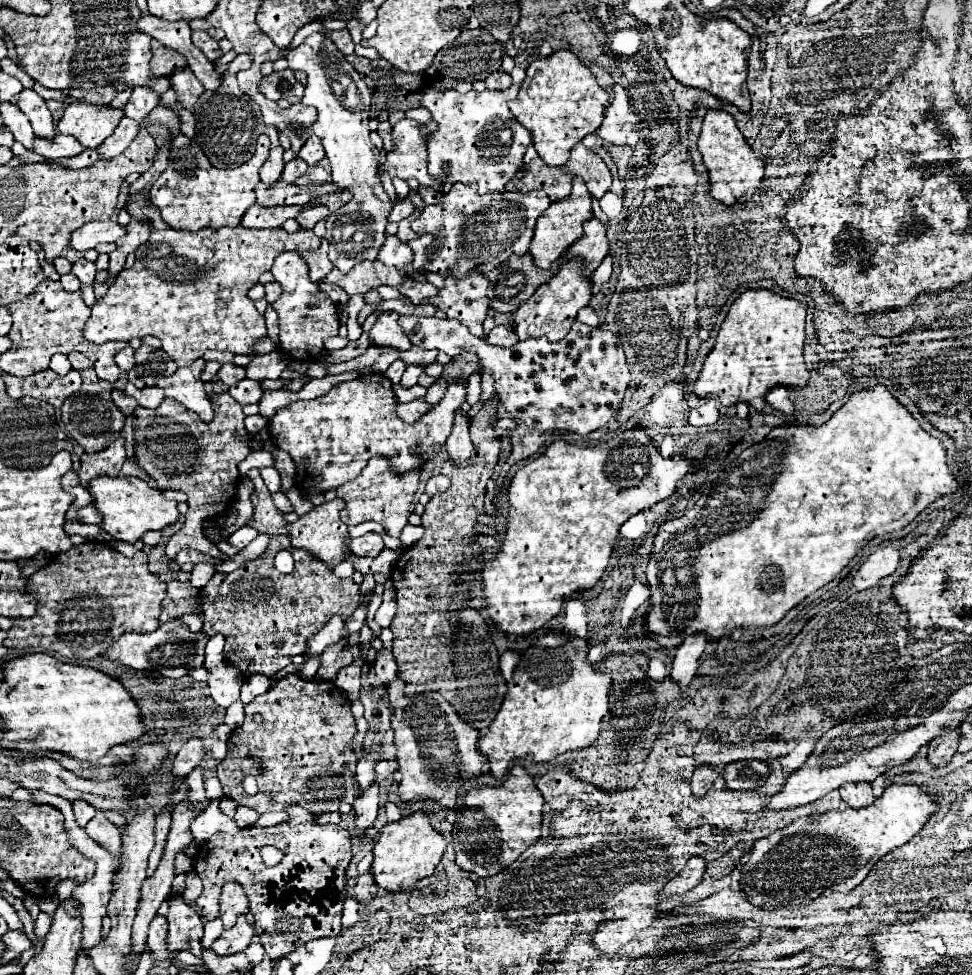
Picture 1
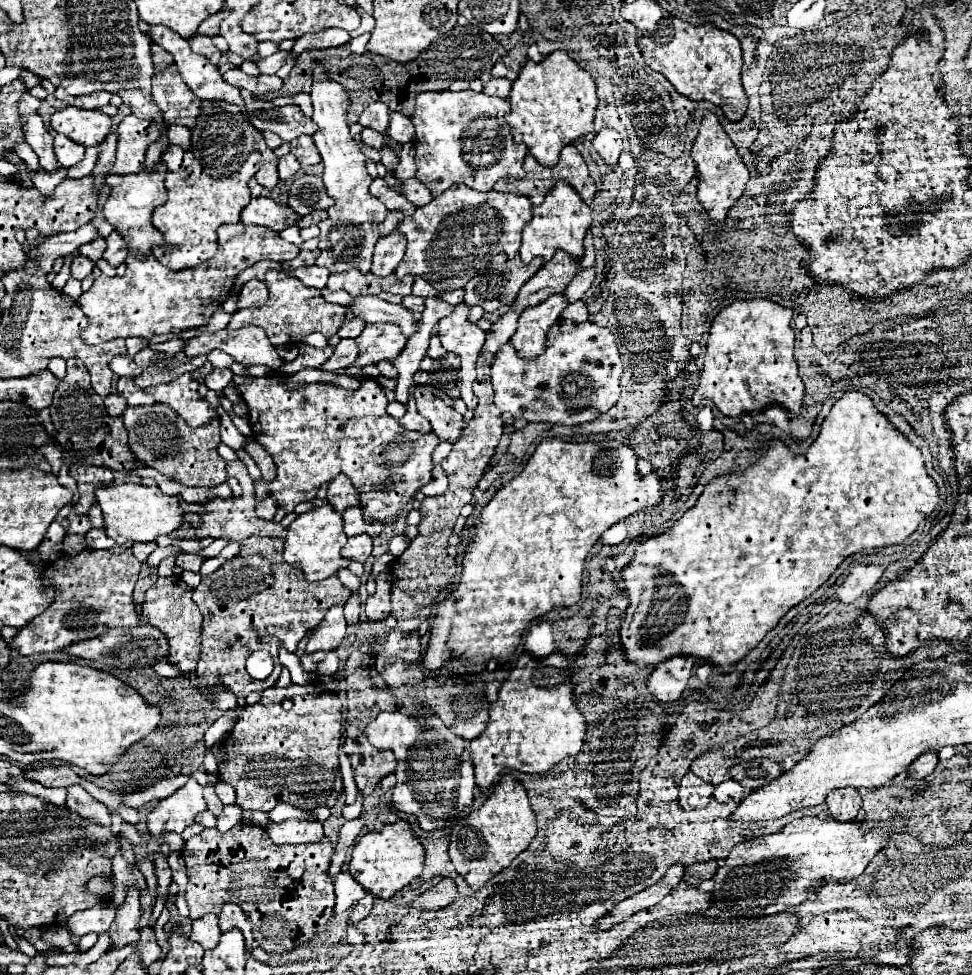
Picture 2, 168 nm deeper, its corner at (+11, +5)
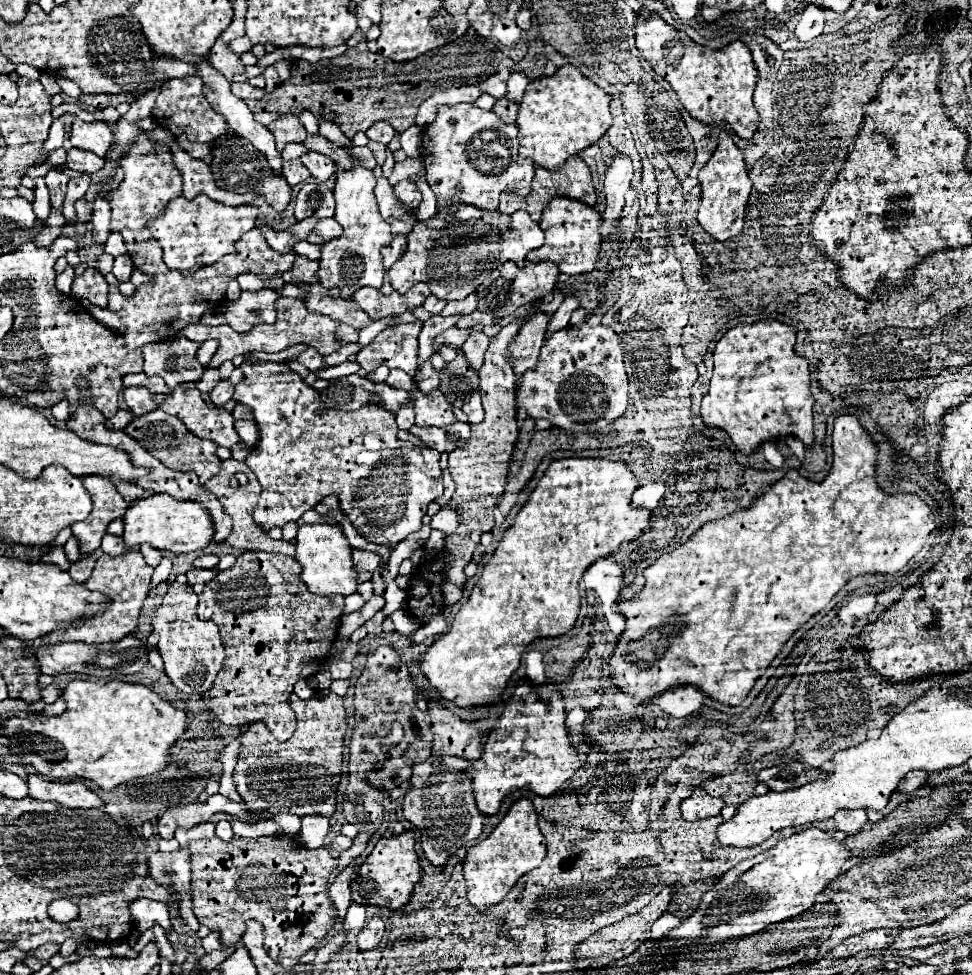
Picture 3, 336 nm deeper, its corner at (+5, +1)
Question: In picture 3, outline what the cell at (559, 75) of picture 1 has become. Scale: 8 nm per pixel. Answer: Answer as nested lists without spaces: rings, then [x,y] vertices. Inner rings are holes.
[[[564,65],[550,77],[530,81],[518,107],[518,141],[520,155],[532,159],[544,169],[560,169],[570,155],[594,145],[612,125],[608,111],[610,95],[592,79],[584,77],[578,67]]]

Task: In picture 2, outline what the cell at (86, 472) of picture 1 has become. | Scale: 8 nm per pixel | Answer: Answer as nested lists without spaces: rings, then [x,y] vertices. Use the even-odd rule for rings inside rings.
[[[77,462],[70,464],[69,472],[76,479],[78,493],[80,493],[80,499],[74,505],[74,511],[76,511],[76,515],[88,515],[88,509],[96,503],[94,491],[98,487],[106,487],[114,481],[112,471],[106,467],[94,467],[94,465],[84,465]]]

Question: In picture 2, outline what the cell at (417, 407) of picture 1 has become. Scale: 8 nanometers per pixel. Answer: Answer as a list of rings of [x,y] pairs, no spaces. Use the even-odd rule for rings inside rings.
[[[414,399],[408,401],[408,407],[406,407],[406,415],[400,419],[400,425],[408,431],[420,431],[420,433],[430,433],[430,423],[416,413],[416,405],[414,405]]]

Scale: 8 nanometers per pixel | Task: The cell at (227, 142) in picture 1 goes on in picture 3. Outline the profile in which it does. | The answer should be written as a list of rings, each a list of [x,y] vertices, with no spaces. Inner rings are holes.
[[[224,135],[214,141],[210,171],[212,171],[214,181],[220,189],[234,191],[234,193],[248,193],[254,187],[258,187],[262,191],[262,195],[266,197],[266,201],[276,211],[284,211],[290,203],[292,191],[290,191],[290,185],[284,181],[284,175],[272,173],[272,169],[268,169],[266,157],[248,139],[244,139],[240,135]]]

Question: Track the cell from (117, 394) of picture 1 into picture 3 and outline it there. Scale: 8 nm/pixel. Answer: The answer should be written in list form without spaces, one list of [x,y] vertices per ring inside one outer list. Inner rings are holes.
[[[118,409],[118,413],[106,421],[106,427],[108,427],[108,429],[126,429],[126,425],[128,425],[132,419],[134,419],[134,415],[132,415],[130,411]]]

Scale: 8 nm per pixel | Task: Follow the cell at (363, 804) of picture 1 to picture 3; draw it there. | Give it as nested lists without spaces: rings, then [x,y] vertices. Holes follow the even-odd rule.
[[[350,863],[330,885],[330,897],[334,901],[334,907],[338,911],[338,917],[344,917],[352,899],[350,899],[350,881],[352,881],[352,873],[354,873],[354,863]]]

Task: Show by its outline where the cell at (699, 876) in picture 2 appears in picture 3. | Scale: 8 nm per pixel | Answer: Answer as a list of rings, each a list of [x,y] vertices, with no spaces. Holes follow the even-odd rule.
[[[706,879],[706,881],[696,881],[696,883],[688,883],[688,885],[678,885],[674,889],[674,897],[668,905],[668,913],[676,915],[676,917],[690,917],[696,907],[702,901],[702,895],[716,883],[716,879]]]

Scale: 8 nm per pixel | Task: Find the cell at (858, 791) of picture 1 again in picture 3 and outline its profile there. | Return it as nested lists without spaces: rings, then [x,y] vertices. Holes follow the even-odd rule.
[[[838,809],[834,815],[834,823],[836,829],[846,833],[846,835],[854,835],[862,829],[862,825],[866,823],[866,811],[864,809]]]

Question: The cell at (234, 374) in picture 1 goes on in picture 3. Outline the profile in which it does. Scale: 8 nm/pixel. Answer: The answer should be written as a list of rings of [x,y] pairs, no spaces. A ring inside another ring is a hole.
[[[222,379],[222,381],[210,391],[210,401],[212,401],[216,407],[222,407],[226,401],[232,399],[232,393],[234,393],[234,385],[232,385],[228,379]]]

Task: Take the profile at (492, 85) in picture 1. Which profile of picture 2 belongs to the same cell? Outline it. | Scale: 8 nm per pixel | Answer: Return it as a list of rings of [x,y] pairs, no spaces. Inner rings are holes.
[[[490,79],[490,81],[484,85],[484,93],[506,99],[506,97],[510,95],[510,87],[512,87],[510,79]]]

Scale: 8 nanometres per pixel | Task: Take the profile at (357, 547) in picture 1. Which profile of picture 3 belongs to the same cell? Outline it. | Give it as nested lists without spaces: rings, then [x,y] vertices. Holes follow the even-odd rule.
[[[352,549],[352,561],[354,561],[356,571],[374,571],[380,565],[382,557],[378,553],[372,553],[372,551]]]

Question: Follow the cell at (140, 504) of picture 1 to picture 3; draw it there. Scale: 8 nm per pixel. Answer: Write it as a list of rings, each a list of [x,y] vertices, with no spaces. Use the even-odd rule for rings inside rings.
[[[154,493],[146,499],[136,499],[124,513],[124,545],[136,547],[142,543],[150,543],[152,547],[174,553],[190,553],[204,549],[214,537],[214,525],[208,511],[194,501],[176,501],[166,493]]]

